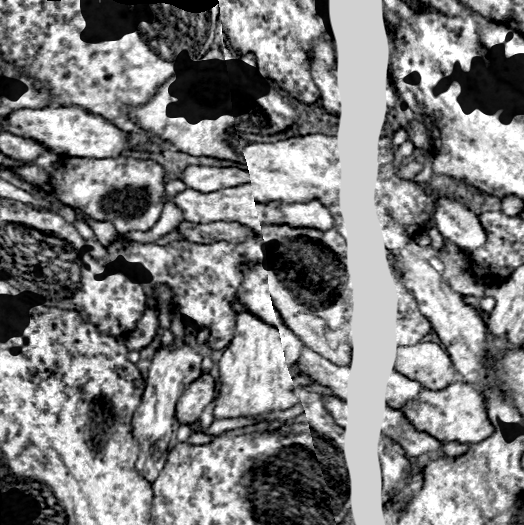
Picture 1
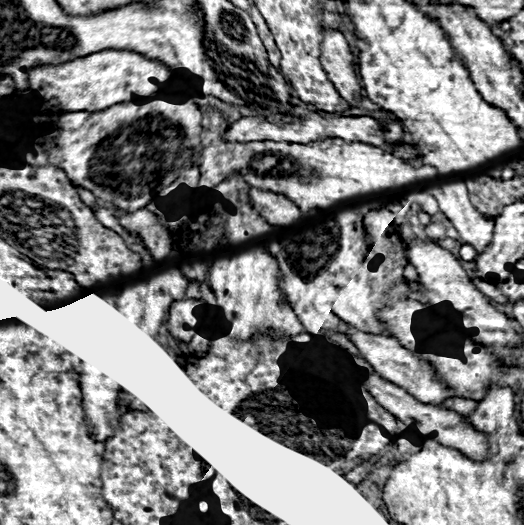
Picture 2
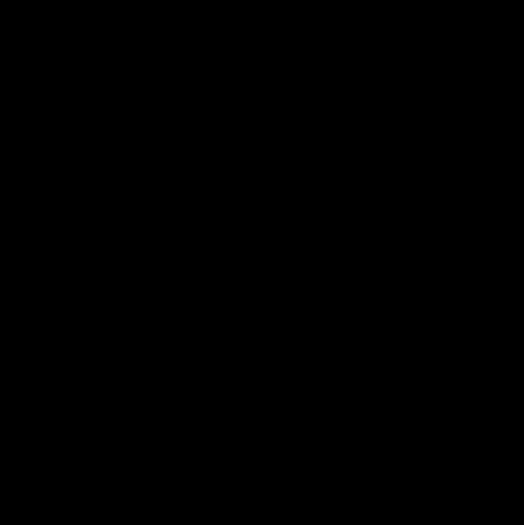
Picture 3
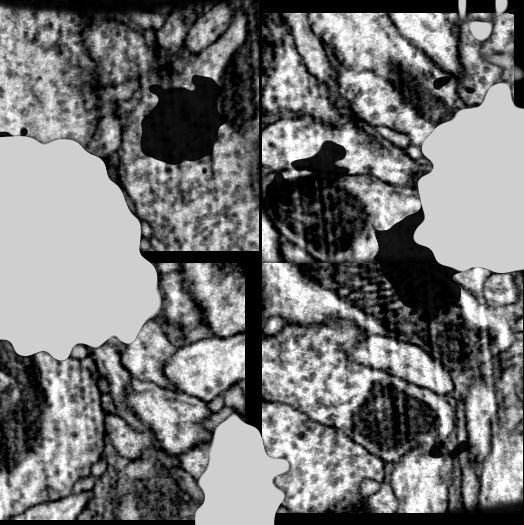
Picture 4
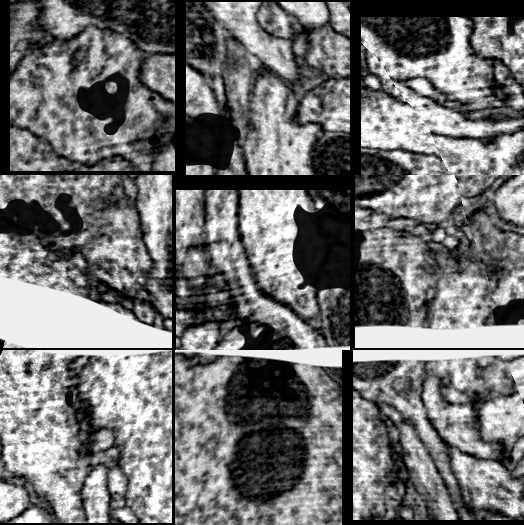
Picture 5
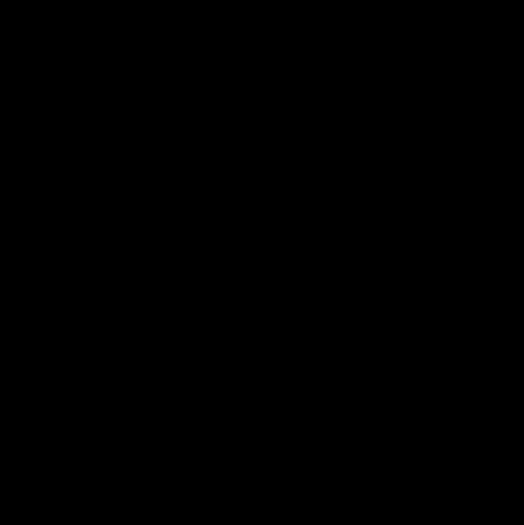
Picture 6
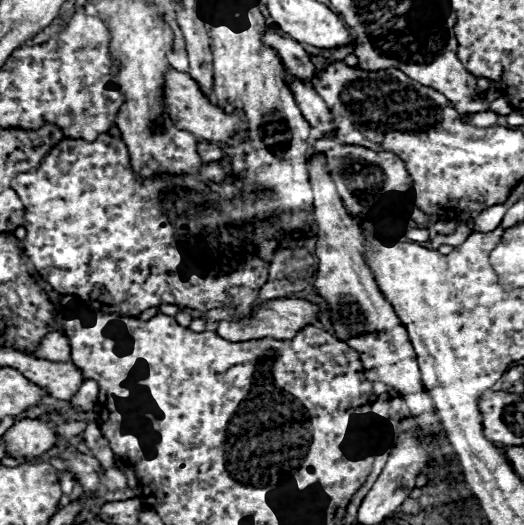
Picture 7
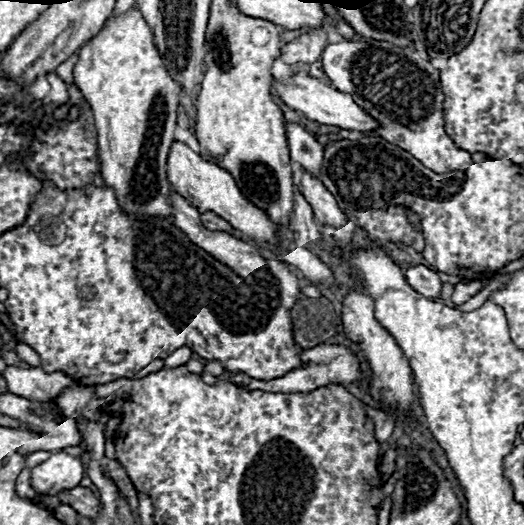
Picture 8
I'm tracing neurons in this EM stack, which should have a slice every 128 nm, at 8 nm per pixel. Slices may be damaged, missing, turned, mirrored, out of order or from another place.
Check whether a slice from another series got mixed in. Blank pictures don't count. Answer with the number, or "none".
none

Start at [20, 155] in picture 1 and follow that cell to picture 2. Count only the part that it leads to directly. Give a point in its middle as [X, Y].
[3, 87]

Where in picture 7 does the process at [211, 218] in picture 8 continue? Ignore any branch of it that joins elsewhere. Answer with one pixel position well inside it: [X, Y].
[208, 152]

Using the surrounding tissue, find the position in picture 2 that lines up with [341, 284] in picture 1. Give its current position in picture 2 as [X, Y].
[337, 253]

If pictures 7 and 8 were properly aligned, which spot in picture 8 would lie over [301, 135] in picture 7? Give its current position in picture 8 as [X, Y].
[289, 206]

